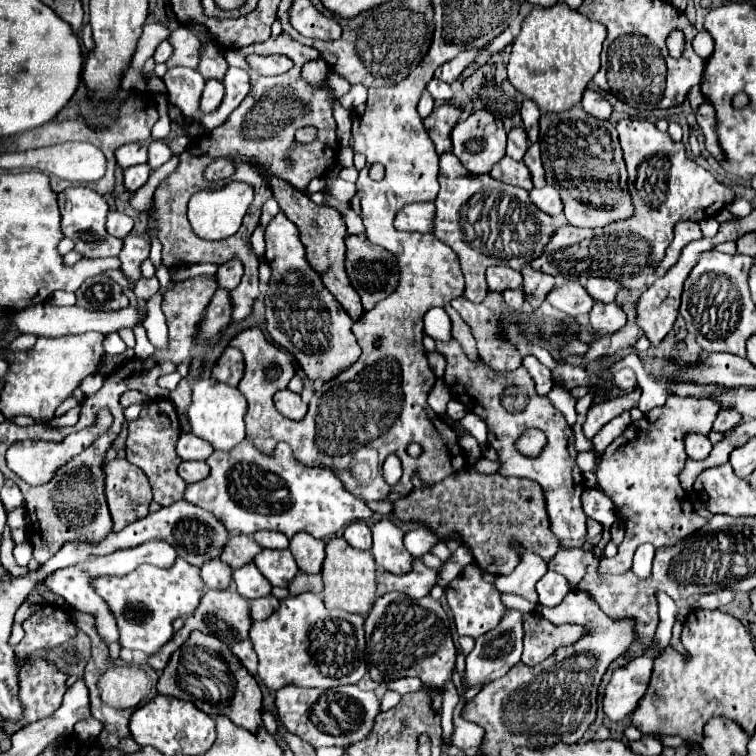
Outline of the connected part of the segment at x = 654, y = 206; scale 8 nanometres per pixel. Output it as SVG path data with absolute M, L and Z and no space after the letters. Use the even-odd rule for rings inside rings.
M626 118L616 124L616 130L628 168L628 188L636 206L634 218L604 228L560 226L544 254L530 262L532 268L566 278L582 274L610 276L620 280L626 288L642 288L664 258L676 222L712 218L734 200L734 192L728 186L716 182L710 172L686 156L682 142L674 142L668 132L660 132L652 122Z

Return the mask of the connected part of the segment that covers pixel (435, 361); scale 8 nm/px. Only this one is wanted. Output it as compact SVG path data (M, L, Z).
M426 352L426 356L428 356L428 364L430 364L430 368L432 368L432 372L436 374L436 378L442 378L442 370L444 370L444 358L440 356L440 354L432 354L432 352Z

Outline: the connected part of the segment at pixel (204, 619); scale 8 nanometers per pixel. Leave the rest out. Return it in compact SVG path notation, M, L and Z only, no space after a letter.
M226 588L226 590L208 590L208 592L202 596L200 606L196 608L196 612L190 614L190 618L186 618L184 628L182 628L180 632L176 632L176 636L174 636L158 654L154 654L154 658L148 658L148 664L150 664L156 672L162 674L164 666L168 664L172 652L180 646L182 638L188 638L188 634L194 632L194 630L212 634L212 636L216 636L218 640L222 640L224 644L232 646L234 642L248 638L250 626L252 626L252 620L250 620L250 612L248 612L248 602L246 602L236 590L228 590L228 588Z

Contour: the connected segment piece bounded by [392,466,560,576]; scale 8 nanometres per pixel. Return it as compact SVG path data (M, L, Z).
M471 466L432 486L414 475L412 484L412 494L396 500L392 518L430 526L444 540L460 534L458 538L472 550L474 560L488 574L510 574L516 568L520 556L514 552L514 542L524 550L540 554L546 562L560 548L558 538L550 530L544 492L532 480L480 474Z

